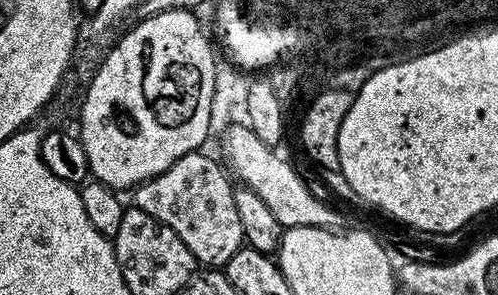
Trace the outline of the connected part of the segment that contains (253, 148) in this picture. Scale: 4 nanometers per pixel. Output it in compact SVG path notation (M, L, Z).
M249 124L234 125L222 137L222 153L226 156L225 164L235 178L239 177L245 188L256 191L260 199L276 215L276 219L286 229L322 228L337 230L343 223L342 217L334 209L329 209L308 186L302 177L275 151L261 142L250 129Z

